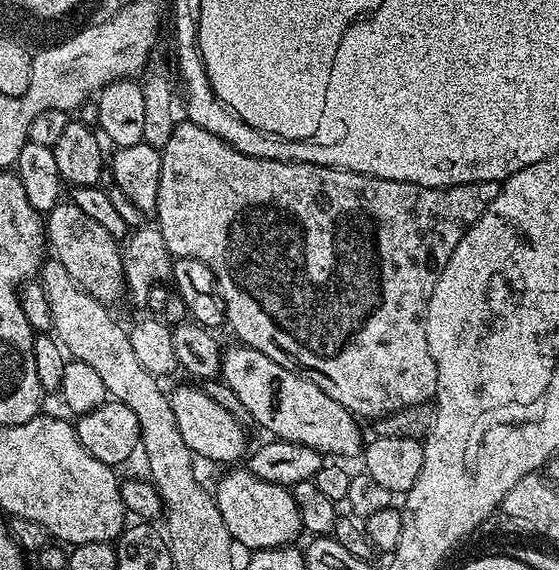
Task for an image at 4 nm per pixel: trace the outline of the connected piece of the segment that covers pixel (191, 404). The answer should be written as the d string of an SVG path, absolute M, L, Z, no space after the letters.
M194 383L183 384L180 388L170 389L169 399L173 406L173 418L177 418L177 430L181 430L181 438L185 438L185 446L196 456L204 456L207 460L216 460L223 466L231 466L234 460L239 460L248 451L247 436L244 425L233 418L225 410L225 406L217 406L213 398L202 387Z

